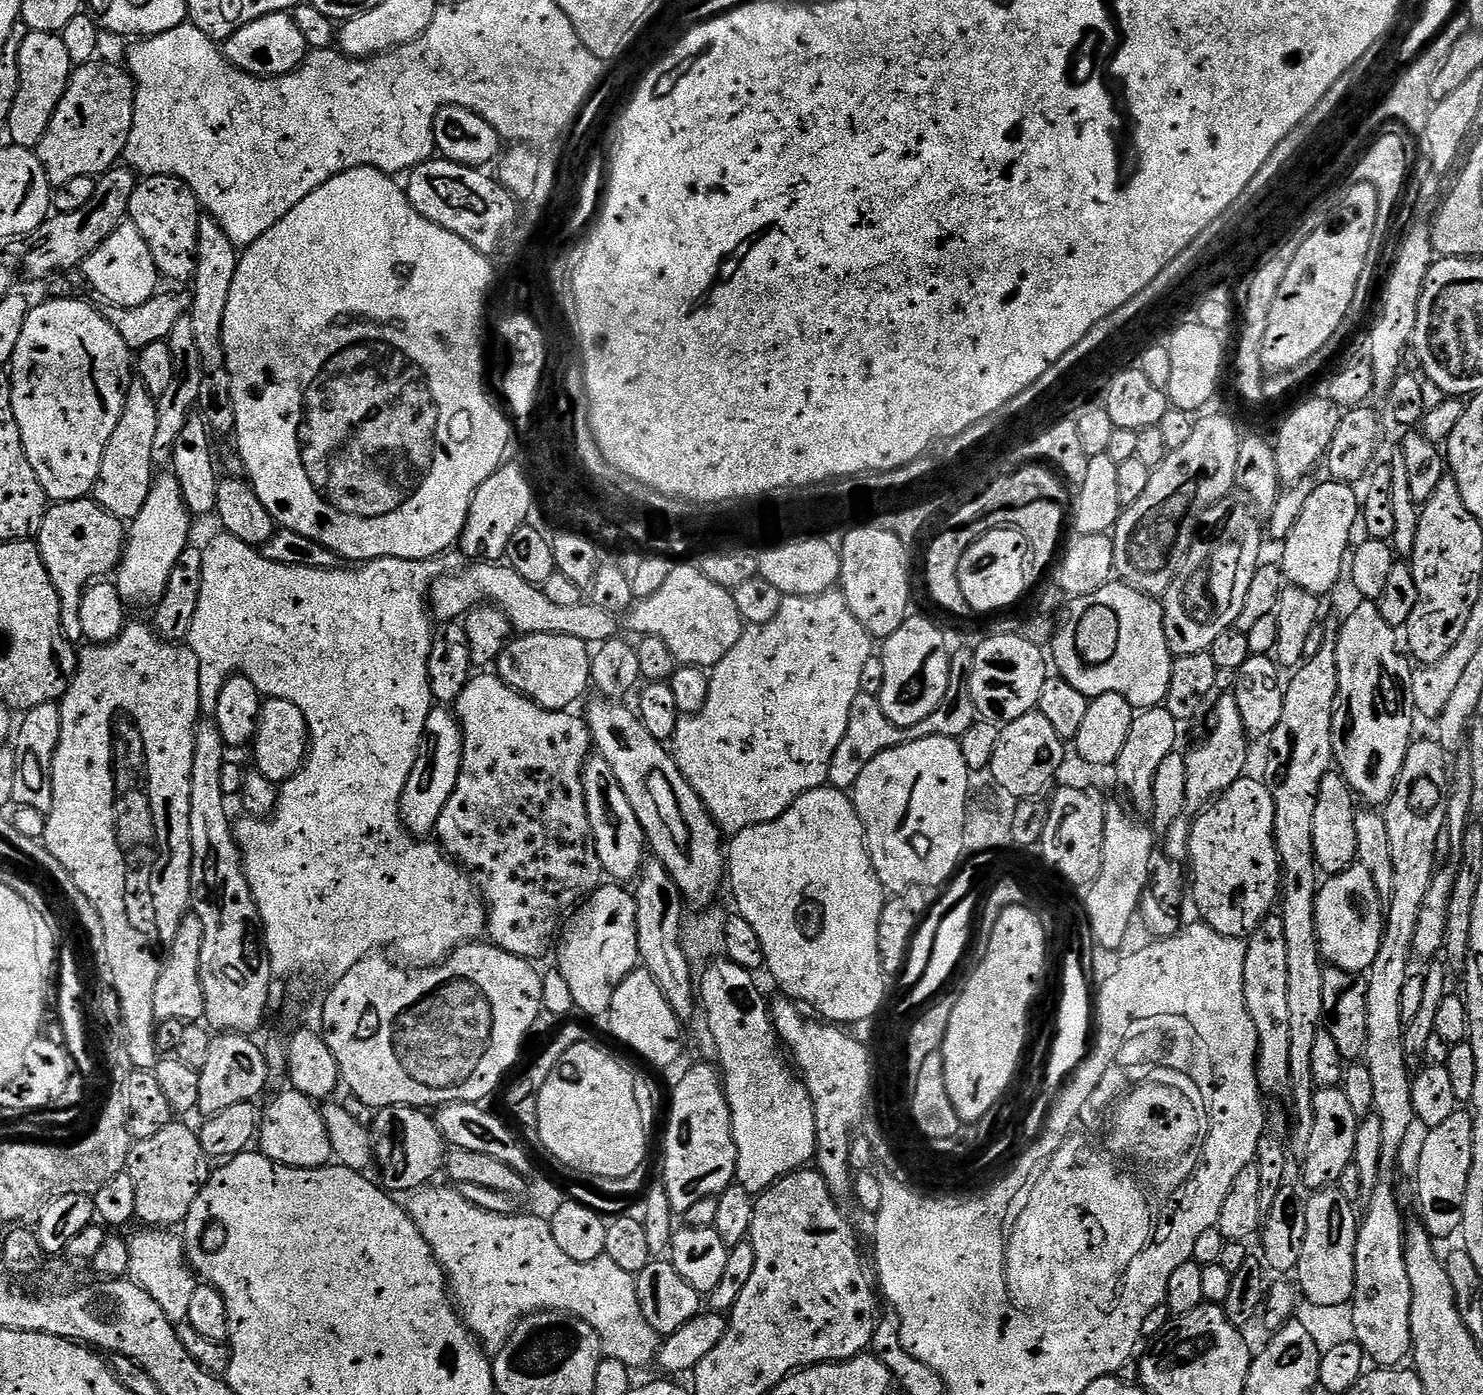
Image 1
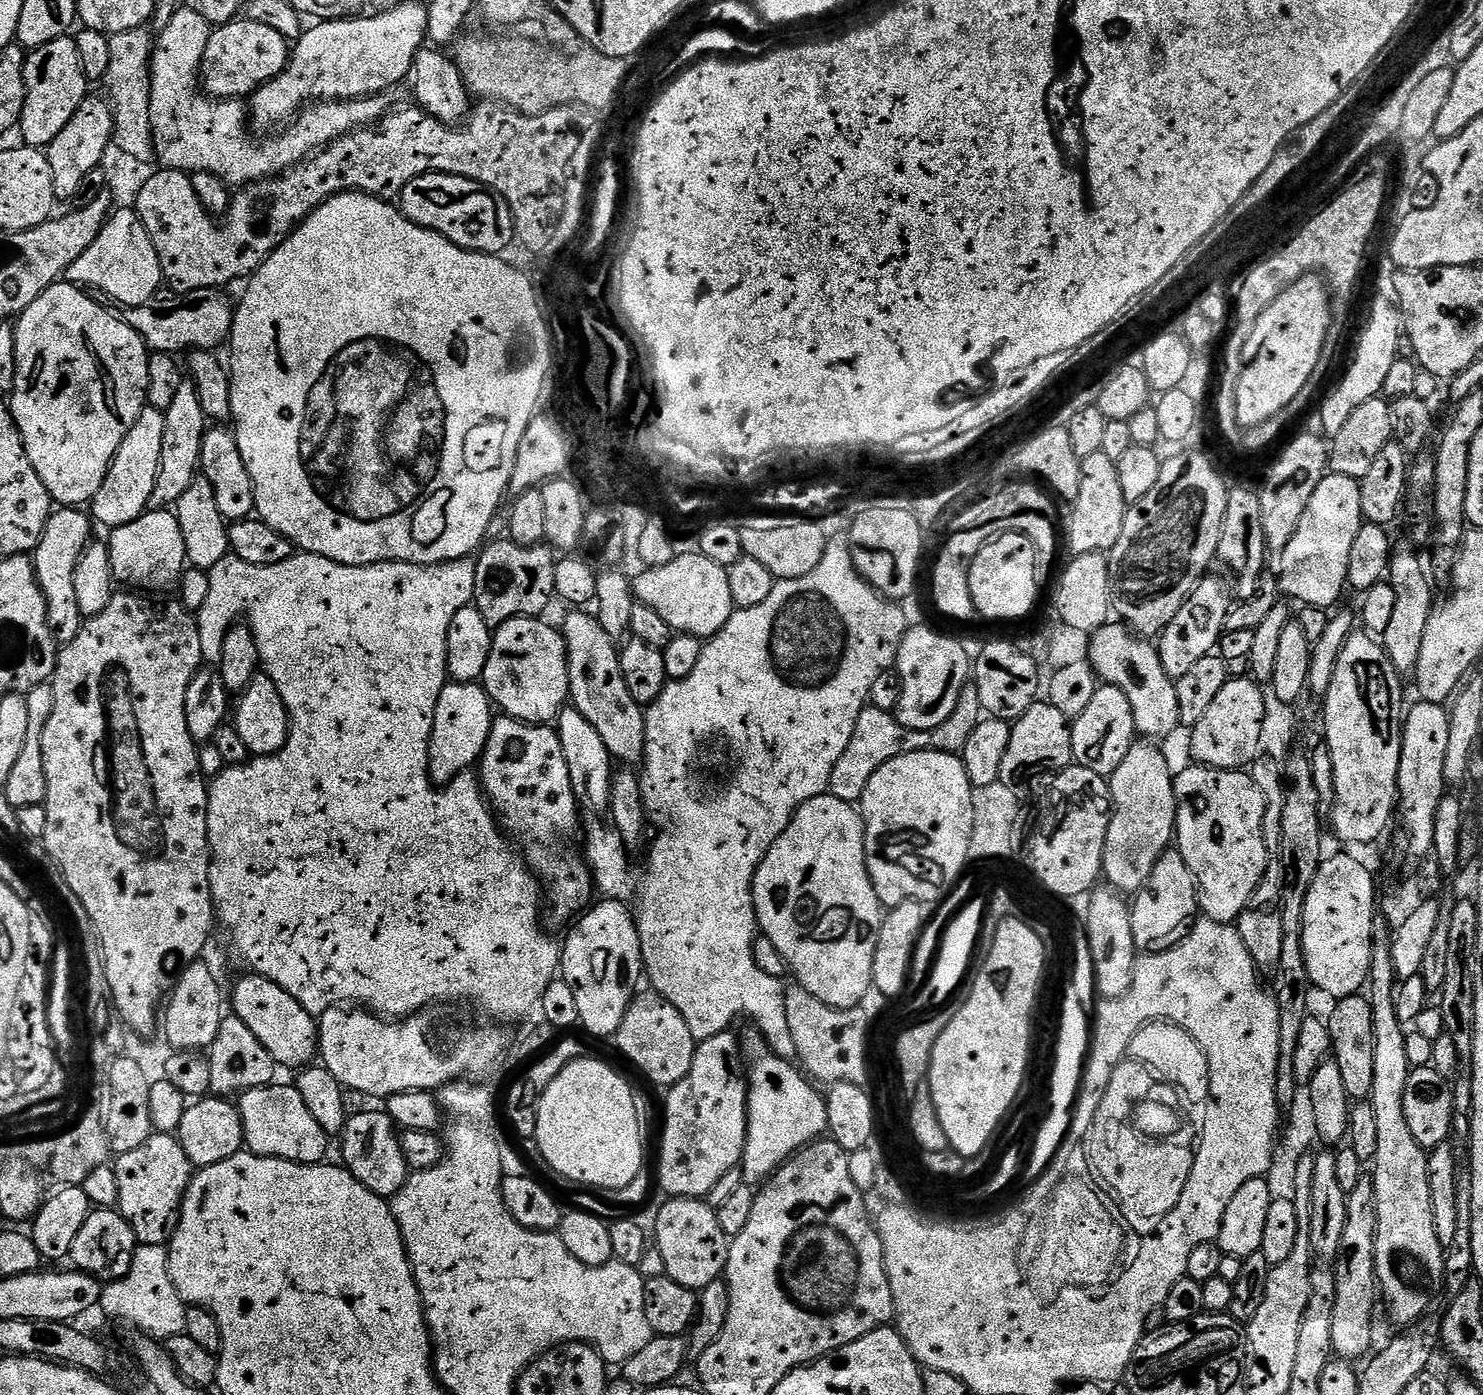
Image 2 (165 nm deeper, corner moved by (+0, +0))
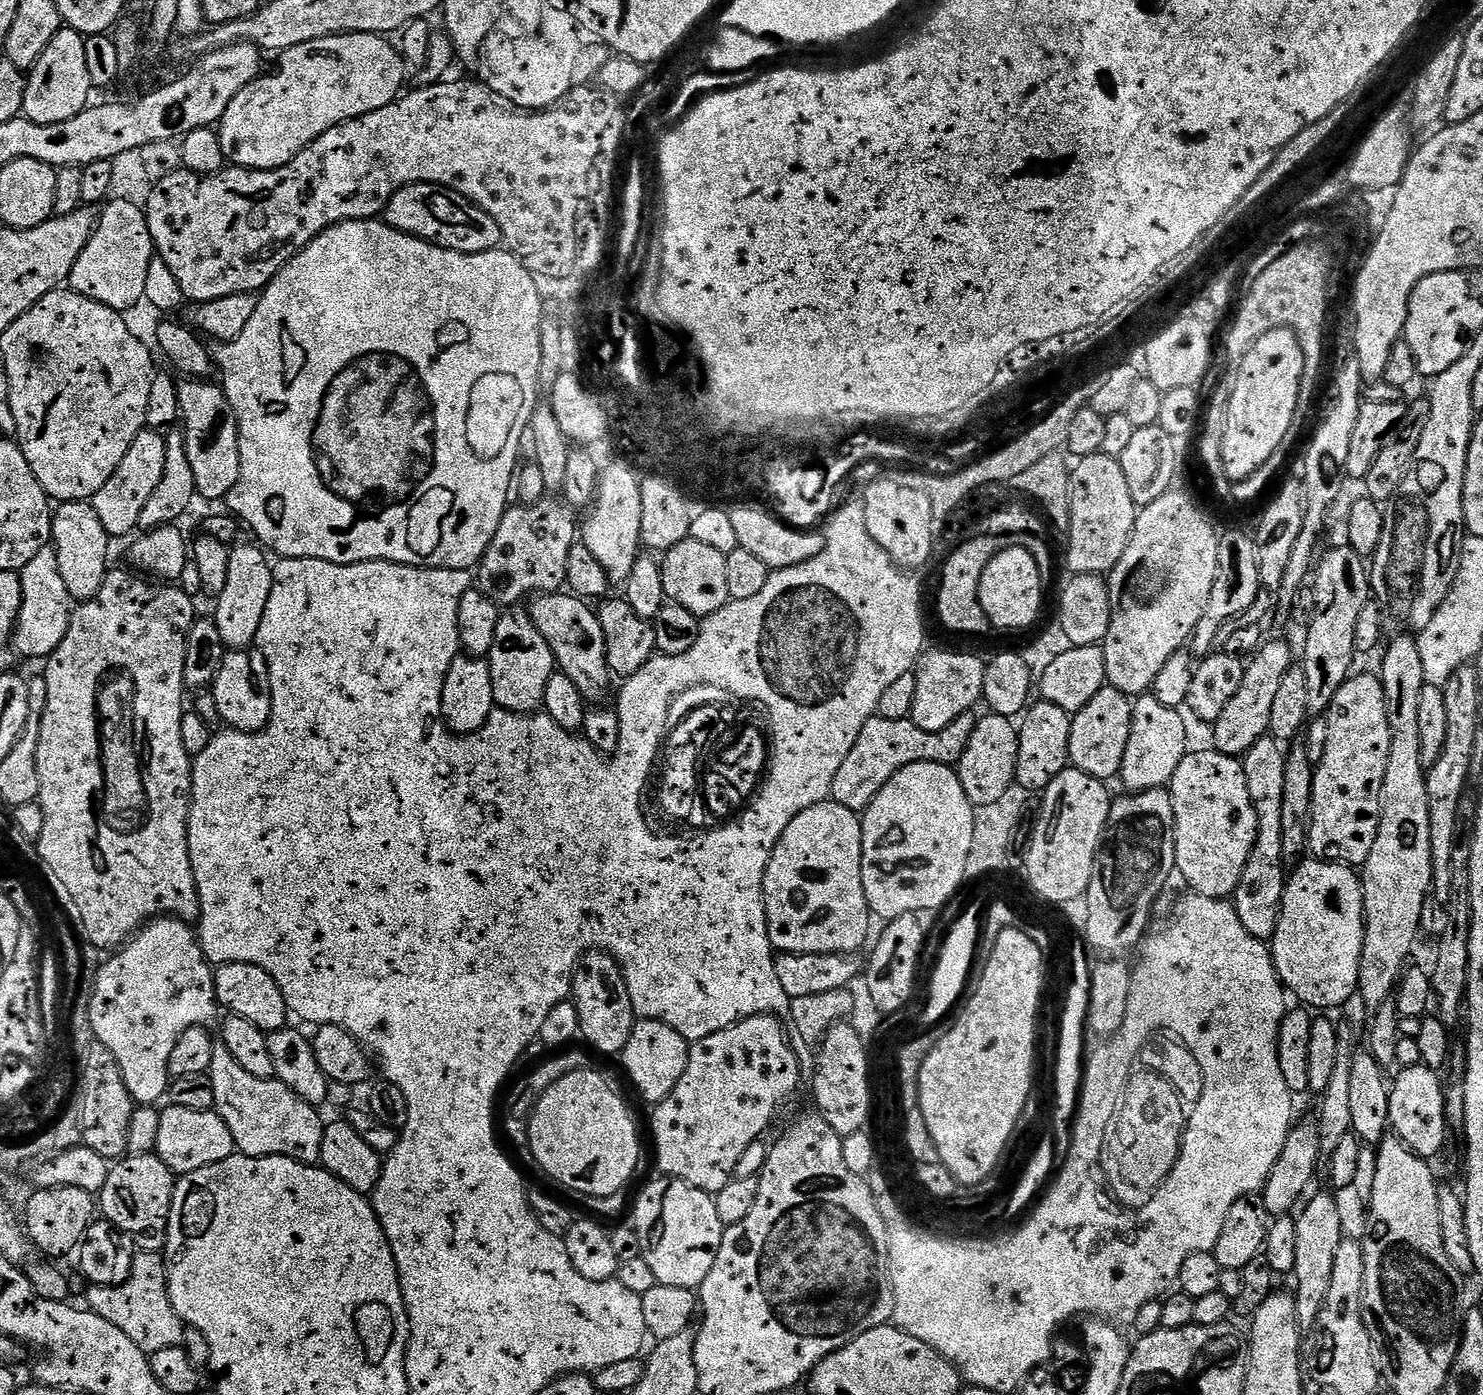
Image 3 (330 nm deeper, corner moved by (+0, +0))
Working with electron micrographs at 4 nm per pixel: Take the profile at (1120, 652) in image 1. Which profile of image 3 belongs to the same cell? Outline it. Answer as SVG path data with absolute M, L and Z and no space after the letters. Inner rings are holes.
M1147 692L1135 699L1132 707L1130 741L1126 744L1120 780L1127 791L1144 792L1146 789L1165 787L1171 783L1178 763L1187 755L1188 730L1179 709L1162 706L1153 693Z

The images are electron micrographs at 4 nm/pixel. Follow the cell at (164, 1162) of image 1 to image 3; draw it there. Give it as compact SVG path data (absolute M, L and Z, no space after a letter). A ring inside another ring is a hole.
M128 1154L109 1167L106 1186L98 1193L98 1208L103 1219L124 1231L141 1252L163 1253L168 1245L168 1223L174 1202L176 1173L155 1154Z

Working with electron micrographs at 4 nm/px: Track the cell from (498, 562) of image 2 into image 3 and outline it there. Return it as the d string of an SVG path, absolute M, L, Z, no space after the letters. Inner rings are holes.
M551 498L533 504L517 503L505 511L490 546L484 551L478 565L478 587L501 606L516 606L527 596L561 591L568 583L566 561L577 542L578 520L576 524L575 514L566 505Z

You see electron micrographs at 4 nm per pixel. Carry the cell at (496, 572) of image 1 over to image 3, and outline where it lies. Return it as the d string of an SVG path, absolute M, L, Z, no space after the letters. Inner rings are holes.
M691 538L678 542L670 551L663 553L660 560L662 586L668 600L686 606L690 614L706 617L722 610L729 602L730 589L726 583L726 556L710 546Z

